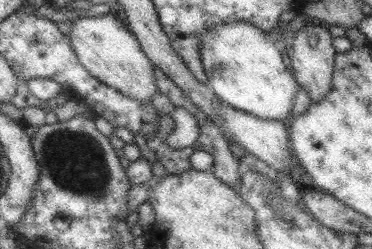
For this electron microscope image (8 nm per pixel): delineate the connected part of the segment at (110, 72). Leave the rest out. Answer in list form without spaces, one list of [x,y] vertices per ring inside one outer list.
[[[115,16],[77,17],[74,22],[70,22],[67,40],[71,43],[79,64],[99,82],[114,88],[123,96],[149,103],[150,98],[158,93],[151,61],[143,54],[140,44],[125,24]]]

